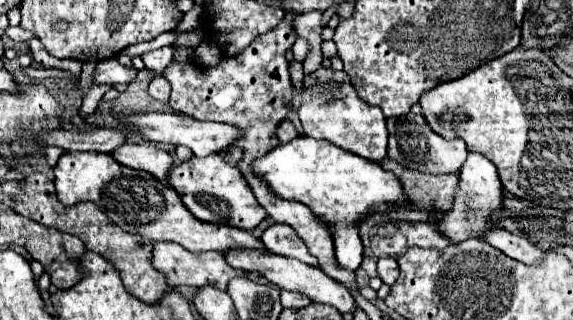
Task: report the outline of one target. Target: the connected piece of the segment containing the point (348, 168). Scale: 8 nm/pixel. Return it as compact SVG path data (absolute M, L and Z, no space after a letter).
M298 136L288 144L276 146L264 158L258 158L254 162L254 172L260 174L260 178L264 178L270 184L270 188L276 194L280 194L280 198L300 200L312 210L312 214L316 214L316 218L328 224L330 234L336 242L336 254L344 258L340 266L350 272L358 270L362 262L358 216L352 214L360 214L360 218L364 218L366 214L374 212L378 206L394 206L394 208L408 206L408 202L404 202L404 188L390 170L384 170L378 162L370 162L362 156L354 156L328 140Z

